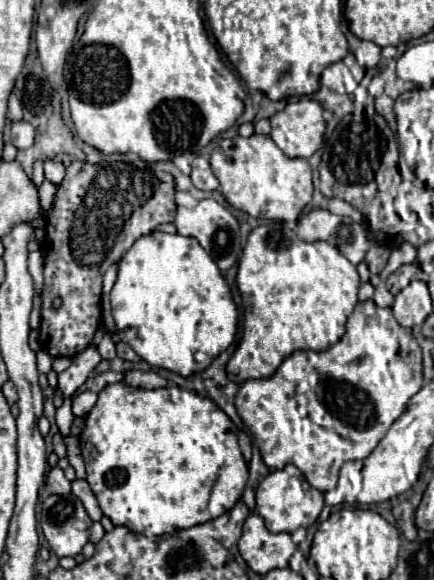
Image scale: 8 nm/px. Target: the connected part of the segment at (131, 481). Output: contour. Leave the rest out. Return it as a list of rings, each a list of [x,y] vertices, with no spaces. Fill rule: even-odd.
[[[112,383],[98,395],[96,405],[86,415],[86,429],[80,435],[82,459],[86,463],[88,485],[94,491],[102,513],[114,523],[146,537],[160,537],[178,529],[188,529],[230,511],[248,481],[248,465],[238,447],[238,429],[232,419],[208,397],[180,387],[140,389],[126,383]]]

